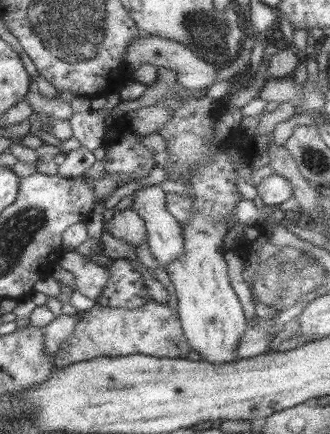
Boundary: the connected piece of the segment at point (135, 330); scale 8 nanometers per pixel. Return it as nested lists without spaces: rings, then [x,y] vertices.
[[[149,300],[145,305],[133,309],[113,308],[96,304],[85,311],[66,340],[66,347],[57,350],[54,366],[57,369],[97,357],[119,355],[145,355],[155,357],[187,358],[193,351],[183,334],[178,310],[173,310],[169,302],[159,303]]]

